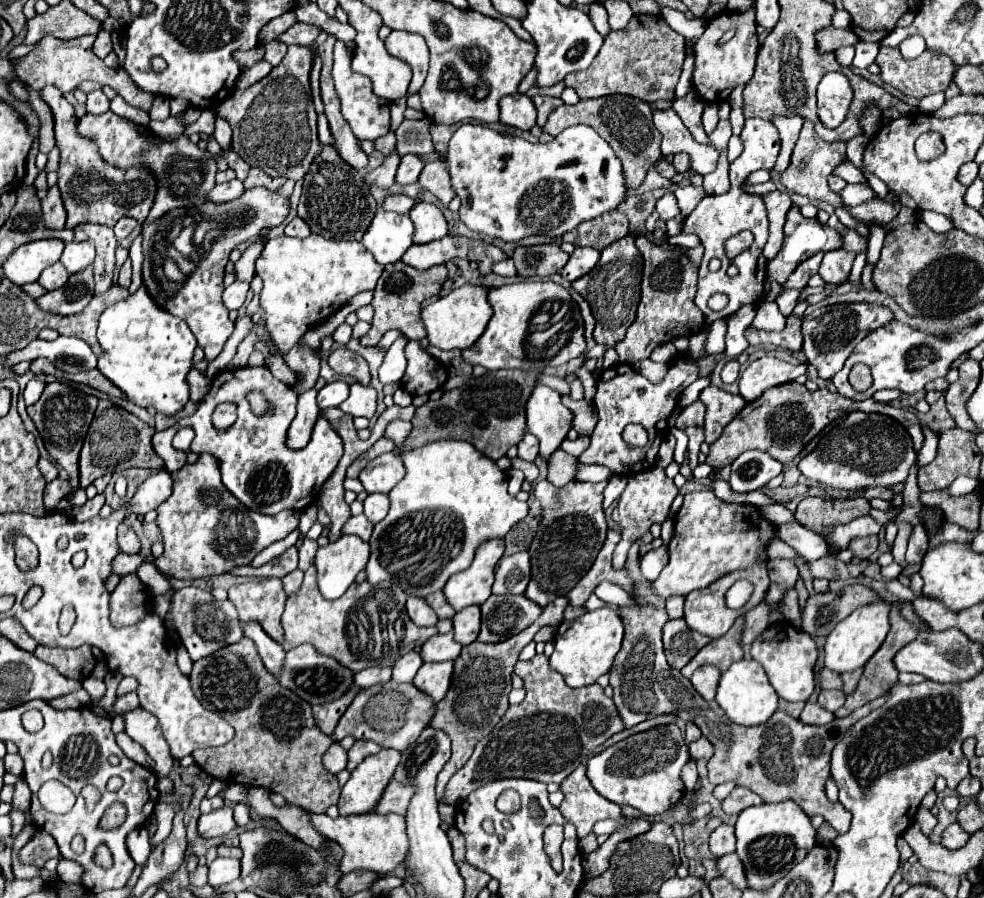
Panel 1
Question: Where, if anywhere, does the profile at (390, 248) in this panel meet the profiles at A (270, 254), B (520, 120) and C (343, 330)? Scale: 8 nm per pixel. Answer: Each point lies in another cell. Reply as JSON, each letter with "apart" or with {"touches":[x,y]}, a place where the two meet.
{"A":{"touches":[371,252]},"B":"apart","C":"apart"}

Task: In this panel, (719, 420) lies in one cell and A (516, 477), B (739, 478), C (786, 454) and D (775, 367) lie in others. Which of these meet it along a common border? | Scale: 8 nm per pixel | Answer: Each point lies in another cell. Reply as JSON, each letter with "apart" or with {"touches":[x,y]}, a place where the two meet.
{"A":"apart","B":"apart","C":{"touches":[728,424]},"D":{"touches":[743,397]}}

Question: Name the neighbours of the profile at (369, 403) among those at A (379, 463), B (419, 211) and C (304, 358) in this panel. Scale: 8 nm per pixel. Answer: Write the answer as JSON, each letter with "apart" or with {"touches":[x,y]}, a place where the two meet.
{"A":"apart","B":"apart","C":"apart"}

